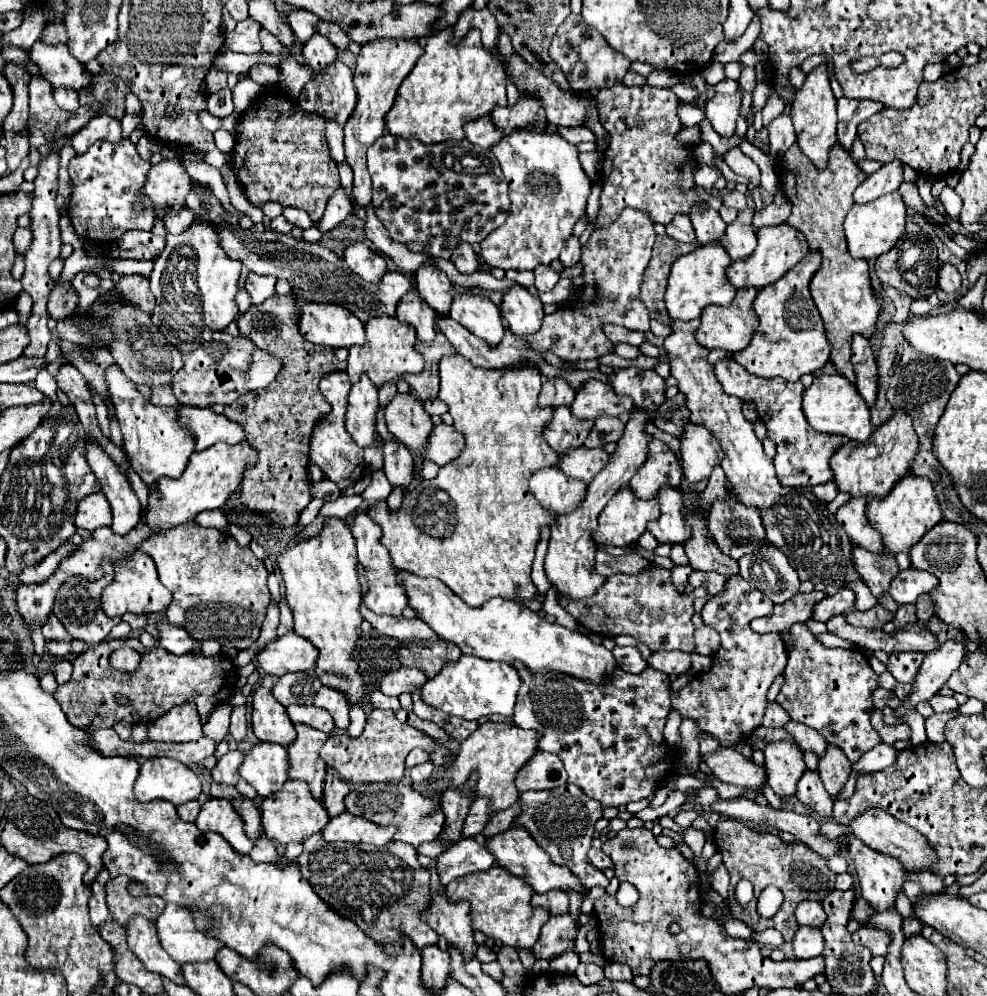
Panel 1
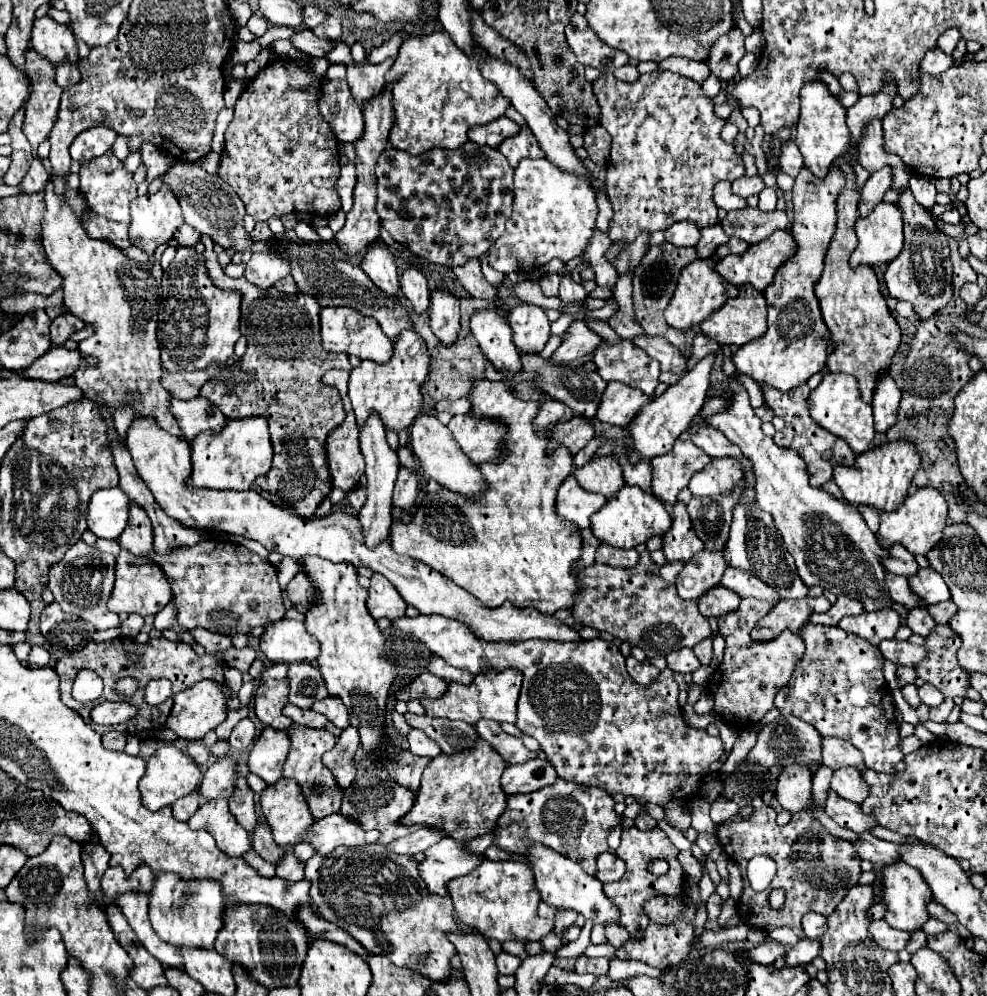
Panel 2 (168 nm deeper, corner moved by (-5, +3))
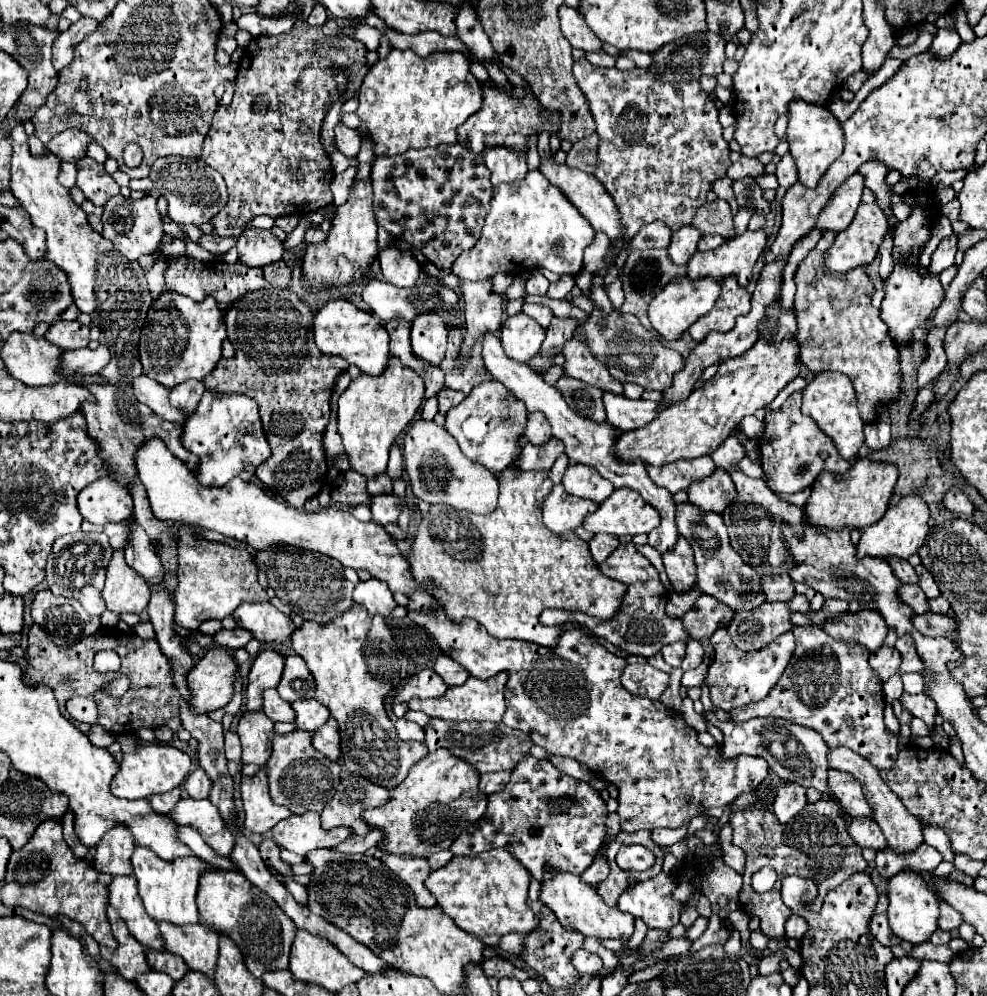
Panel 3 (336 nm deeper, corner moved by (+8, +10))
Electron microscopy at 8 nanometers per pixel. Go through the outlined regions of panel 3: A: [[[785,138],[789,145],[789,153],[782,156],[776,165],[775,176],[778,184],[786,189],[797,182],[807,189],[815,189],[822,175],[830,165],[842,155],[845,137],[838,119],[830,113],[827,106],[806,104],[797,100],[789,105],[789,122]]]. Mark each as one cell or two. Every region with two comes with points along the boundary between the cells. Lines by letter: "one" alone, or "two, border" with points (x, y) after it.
A: two, border (789, 152), (795, 162), (799, 181)

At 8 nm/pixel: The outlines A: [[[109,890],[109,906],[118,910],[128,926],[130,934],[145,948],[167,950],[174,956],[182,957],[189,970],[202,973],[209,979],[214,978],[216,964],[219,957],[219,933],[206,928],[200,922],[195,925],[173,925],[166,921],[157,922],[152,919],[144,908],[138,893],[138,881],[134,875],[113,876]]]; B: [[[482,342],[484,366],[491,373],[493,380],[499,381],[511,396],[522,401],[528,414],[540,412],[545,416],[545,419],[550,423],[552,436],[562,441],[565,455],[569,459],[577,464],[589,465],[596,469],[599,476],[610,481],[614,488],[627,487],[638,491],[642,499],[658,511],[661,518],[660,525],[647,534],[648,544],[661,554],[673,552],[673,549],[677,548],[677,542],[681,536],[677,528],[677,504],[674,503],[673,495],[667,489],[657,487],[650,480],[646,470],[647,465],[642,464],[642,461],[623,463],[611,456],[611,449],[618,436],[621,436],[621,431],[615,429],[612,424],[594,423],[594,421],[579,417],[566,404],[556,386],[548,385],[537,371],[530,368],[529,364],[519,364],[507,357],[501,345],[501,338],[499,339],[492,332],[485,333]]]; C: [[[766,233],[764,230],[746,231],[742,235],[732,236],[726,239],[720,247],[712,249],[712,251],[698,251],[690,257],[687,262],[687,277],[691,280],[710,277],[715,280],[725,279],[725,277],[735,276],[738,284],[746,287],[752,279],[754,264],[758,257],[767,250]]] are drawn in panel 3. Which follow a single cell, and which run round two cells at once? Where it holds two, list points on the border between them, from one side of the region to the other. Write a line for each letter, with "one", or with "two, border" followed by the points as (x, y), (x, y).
A: two, border (158, 922), (157, 926), (162, 939), (162, 945), (165, 949)
B: one
C: one

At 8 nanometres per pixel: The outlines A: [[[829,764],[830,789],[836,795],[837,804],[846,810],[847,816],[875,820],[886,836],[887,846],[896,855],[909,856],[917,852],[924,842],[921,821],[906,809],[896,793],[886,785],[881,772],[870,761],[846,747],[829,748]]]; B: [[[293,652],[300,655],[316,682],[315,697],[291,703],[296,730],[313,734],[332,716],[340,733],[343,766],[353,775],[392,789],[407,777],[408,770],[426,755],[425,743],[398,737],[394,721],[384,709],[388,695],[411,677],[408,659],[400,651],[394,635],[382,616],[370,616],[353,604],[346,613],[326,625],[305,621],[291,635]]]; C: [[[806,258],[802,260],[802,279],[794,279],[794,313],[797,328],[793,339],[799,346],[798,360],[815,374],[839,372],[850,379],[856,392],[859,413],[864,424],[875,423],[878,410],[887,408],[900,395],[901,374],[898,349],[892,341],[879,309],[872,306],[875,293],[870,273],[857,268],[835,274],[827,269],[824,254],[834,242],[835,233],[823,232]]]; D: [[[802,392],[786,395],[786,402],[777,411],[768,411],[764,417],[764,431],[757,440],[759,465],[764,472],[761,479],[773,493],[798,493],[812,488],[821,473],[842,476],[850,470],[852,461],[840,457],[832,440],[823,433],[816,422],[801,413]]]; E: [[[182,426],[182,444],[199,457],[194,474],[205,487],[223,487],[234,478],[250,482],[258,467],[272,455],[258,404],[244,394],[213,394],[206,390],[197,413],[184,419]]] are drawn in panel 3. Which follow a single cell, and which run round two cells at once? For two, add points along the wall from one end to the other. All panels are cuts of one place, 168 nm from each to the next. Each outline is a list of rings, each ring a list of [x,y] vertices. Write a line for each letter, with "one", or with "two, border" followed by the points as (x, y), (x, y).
A: two, border (831, 769), (848, 772), (861, 785), (865, 799), (872, 807), (874, 819)
B: two, border (312, 698), (321, 702), (329, 710), (330, 715)
C: one
D: one
E: one

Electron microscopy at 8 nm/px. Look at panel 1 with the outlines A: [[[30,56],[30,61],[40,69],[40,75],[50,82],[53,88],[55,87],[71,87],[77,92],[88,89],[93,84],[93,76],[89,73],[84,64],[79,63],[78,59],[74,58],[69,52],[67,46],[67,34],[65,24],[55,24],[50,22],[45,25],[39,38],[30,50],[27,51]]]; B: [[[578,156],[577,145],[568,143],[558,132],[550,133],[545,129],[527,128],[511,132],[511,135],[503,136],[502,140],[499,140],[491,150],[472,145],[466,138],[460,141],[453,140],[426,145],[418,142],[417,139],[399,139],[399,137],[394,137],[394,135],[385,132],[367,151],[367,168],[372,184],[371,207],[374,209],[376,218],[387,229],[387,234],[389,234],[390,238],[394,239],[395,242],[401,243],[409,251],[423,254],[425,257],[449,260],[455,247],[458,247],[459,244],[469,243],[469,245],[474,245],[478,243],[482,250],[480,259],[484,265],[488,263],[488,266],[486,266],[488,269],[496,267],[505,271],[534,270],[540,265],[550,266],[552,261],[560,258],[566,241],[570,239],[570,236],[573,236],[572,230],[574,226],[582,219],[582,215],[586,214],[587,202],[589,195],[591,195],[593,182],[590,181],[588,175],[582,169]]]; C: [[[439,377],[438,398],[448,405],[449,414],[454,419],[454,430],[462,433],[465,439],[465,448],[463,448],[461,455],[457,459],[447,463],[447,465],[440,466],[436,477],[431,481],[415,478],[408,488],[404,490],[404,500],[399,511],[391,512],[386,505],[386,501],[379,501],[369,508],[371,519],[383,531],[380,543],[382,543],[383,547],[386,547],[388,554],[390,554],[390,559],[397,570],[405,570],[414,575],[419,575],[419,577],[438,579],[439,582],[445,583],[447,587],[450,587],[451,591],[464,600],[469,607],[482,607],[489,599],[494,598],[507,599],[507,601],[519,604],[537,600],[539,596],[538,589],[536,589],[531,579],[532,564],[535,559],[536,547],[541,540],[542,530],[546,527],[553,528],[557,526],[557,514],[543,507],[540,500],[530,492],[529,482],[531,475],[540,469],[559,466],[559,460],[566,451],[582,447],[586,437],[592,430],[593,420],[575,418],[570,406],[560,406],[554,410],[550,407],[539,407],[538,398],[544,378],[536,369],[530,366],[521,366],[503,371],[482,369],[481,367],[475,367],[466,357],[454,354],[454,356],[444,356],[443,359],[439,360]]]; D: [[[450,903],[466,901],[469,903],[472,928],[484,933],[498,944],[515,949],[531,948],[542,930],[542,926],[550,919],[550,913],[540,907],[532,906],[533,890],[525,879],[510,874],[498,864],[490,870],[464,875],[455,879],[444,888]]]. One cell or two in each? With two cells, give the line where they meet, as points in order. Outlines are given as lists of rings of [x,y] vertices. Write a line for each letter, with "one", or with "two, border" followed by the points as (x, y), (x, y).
A: two, border (40, 38), (48, 43), (63, 42), (66, 44)
B: two, border (491, 150), (508, 185), (510, 208), (505, 221), (479, 243)
C: two, border (553, 410), (552, 417), (543, 428), (542, 433), (546, 441), (561, 455)
D: one

